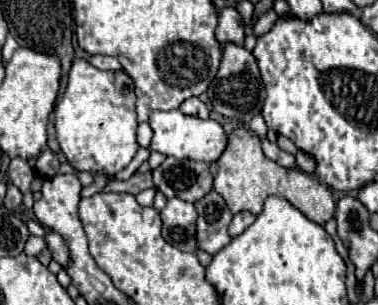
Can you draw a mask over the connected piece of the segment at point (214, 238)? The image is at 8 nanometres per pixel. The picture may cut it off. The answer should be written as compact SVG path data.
M211 190L207 196L197 200L195 208L199 212L199 220L197 220L199 248L209 254L217 254L221 248L225 248L231 242L227 234L227 226L233 214L229 212L223 196L217 194L215 190Z

